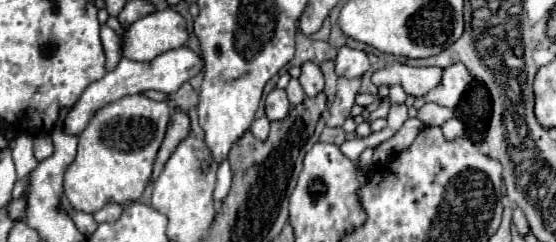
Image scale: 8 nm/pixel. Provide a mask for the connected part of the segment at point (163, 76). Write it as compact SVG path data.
M185 46L177 48L177 50L169 50L161 56L157 56L153 62L135 62L135 60L121 58L121 62L117 64L117 68L113 72L107 72L101 80L93 82L83 92L79 102L69 110L69 114L65 118L65 130L69 134L81 134L99 108L103 108L109 102L115 102L127 94L139 94L143 90L159 90L159 92L167 92L167 94L177 92L181 88L181 84L187 82L191 76L199 74L199 70L201 70L201 58Z

